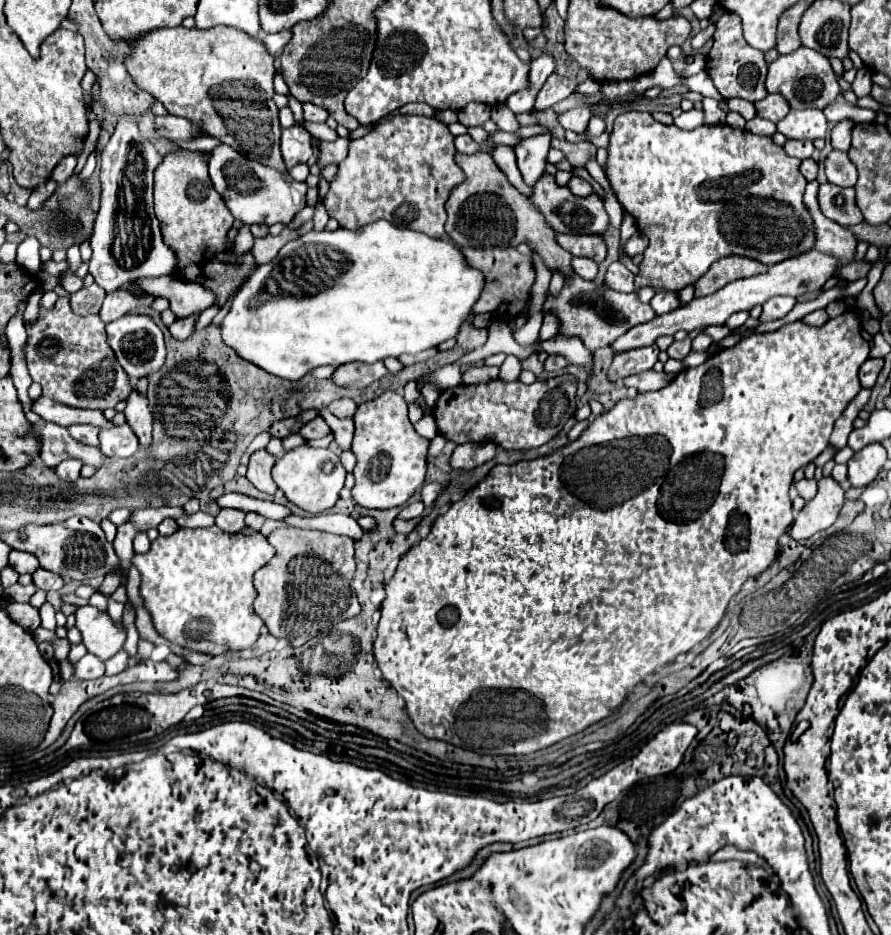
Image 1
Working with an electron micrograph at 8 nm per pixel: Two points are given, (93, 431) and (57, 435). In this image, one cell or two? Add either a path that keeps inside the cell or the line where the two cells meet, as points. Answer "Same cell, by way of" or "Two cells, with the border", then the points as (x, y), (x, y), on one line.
Two cells, with the border (68, 429), (68, 432), (76, 440), (78, 440), (78, 442), (83, 442), (84, 444), (87, 444), (91, 447), (100, 447)

